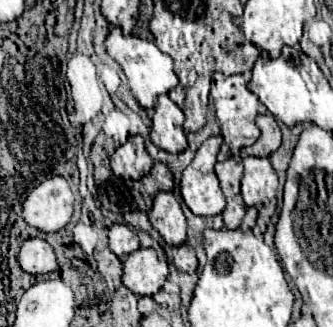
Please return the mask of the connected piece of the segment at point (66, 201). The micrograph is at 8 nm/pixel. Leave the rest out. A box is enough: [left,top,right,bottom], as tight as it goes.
[23,176,73,234]

